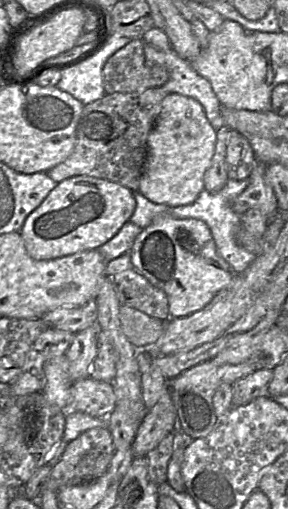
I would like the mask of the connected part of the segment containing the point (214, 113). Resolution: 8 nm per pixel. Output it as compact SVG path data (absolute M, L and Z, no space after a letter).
M144 43L144 55L147 66L160 66L168 71L169 79L161 86L167 95L180 94L197 100L216 133L226 128L210 82L192 68L190 61L181 58L173 48L159 50L148 43Z

